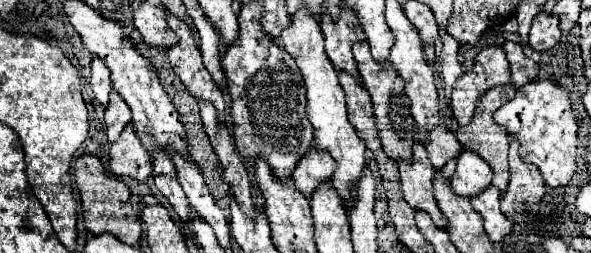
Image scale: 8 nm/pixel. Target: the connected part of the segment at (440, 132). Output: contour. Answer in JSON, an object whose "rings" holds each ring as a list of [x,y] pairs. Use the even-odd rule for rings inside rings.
{"rings":[[[445,125],[433,127],[423,145],[425,145],[427,153],[429,153],[429,161],[437,169],[441,169],[451,157],[457,157],[461,153],[461,149],[463,149],[461,143],[455,139],[455,135]]]}

